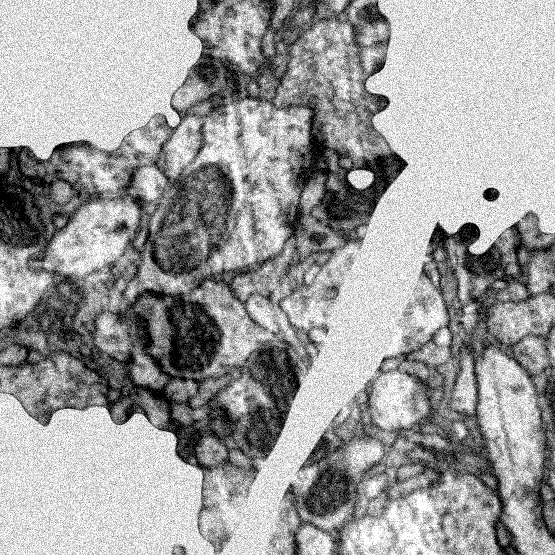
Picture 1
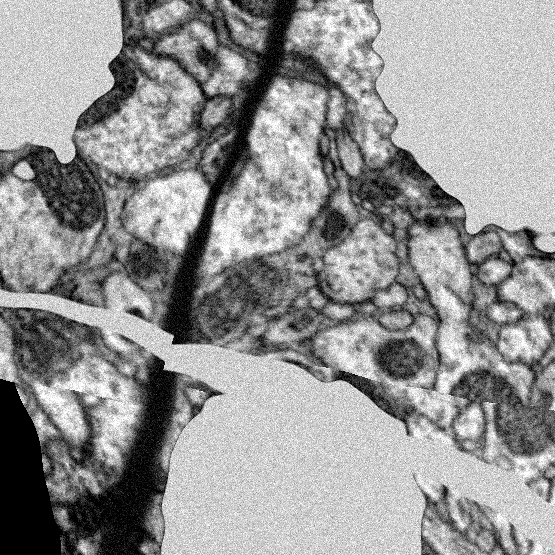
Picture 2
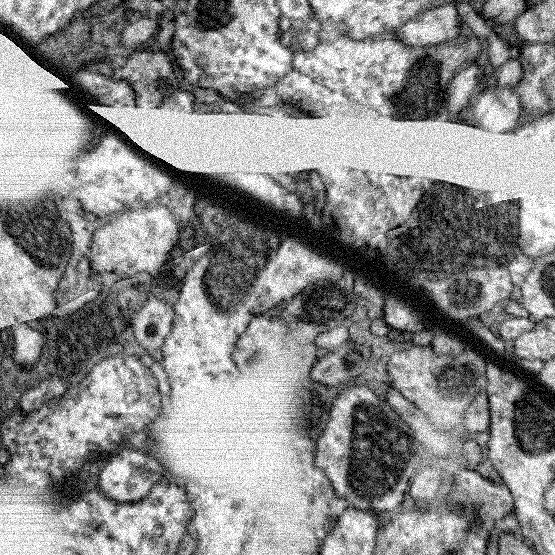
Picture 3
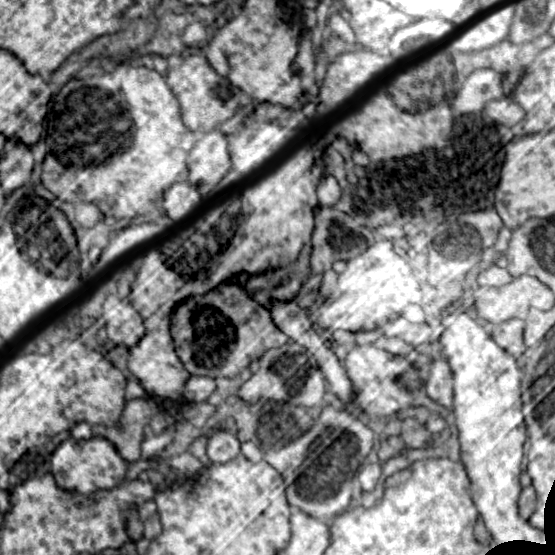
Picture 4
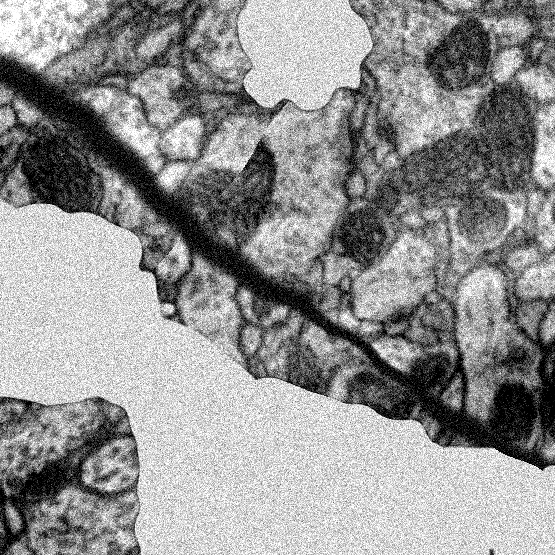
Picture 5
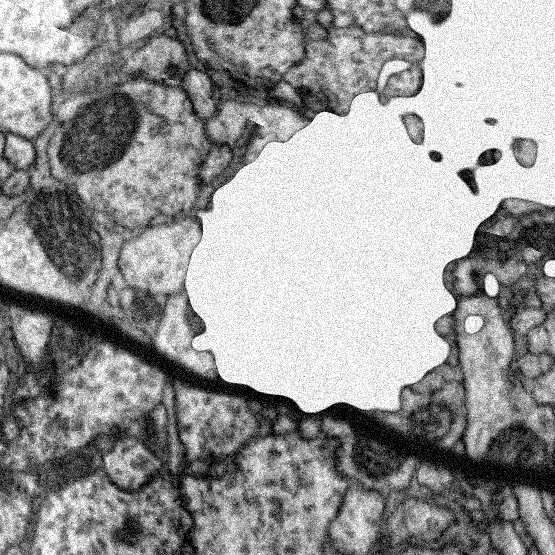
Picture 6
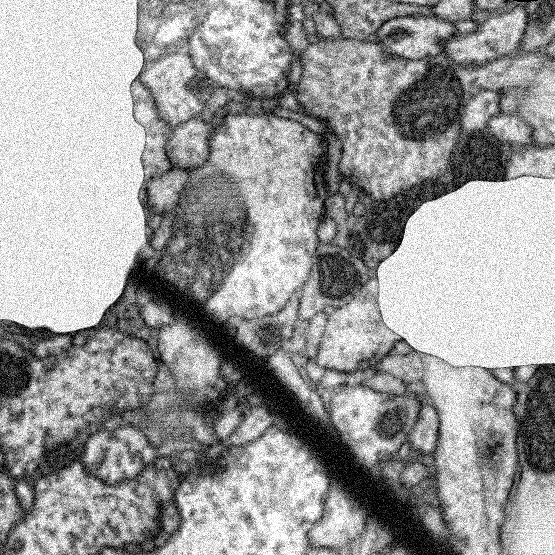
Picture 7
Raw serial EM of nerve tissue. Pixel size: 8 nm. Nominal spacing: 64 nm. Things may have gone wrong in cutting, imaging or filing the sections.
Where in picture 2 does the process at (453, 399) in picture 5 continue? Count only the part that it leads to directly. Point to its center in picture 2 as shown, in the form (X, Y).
(469, 427)

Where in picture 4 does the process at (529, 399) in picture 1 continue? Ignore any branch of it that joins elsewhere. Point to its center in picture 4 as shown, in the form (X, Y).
(488, 401)

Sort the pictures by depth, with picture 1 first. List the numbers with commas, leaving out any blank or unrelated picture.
1, 4, 7, 5, 3, 6, 2

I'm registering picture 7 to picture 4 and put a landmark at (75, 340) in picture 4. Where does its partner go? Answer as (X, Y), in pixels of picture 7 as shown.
(114, 332)

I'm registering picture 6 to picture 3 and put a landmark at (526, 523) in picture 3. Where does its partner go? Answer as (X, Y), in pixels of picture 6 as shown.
(525, 520)

